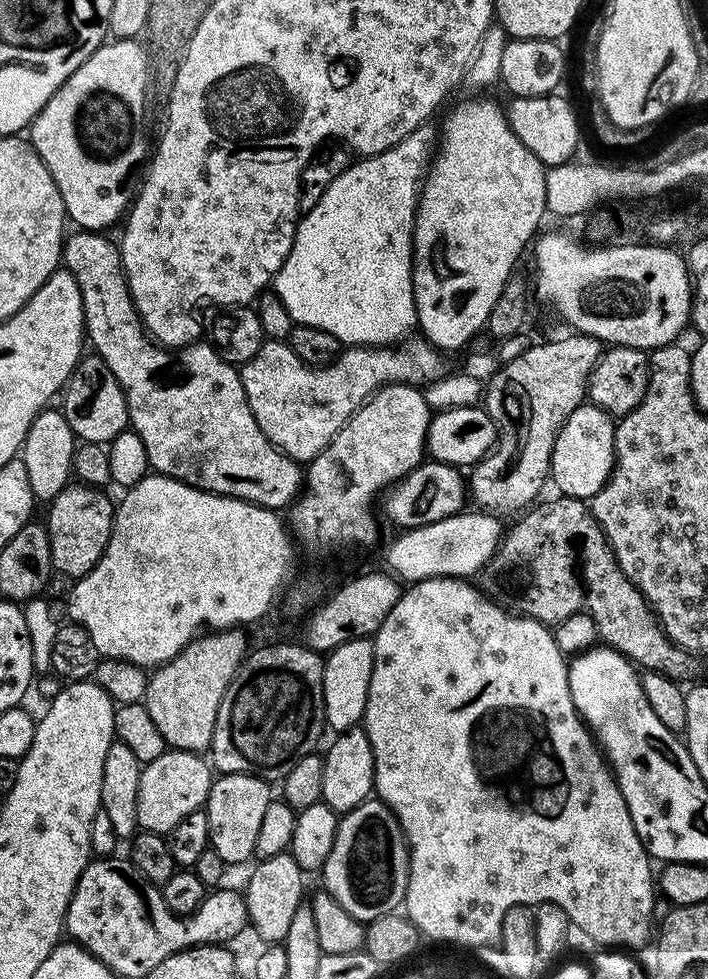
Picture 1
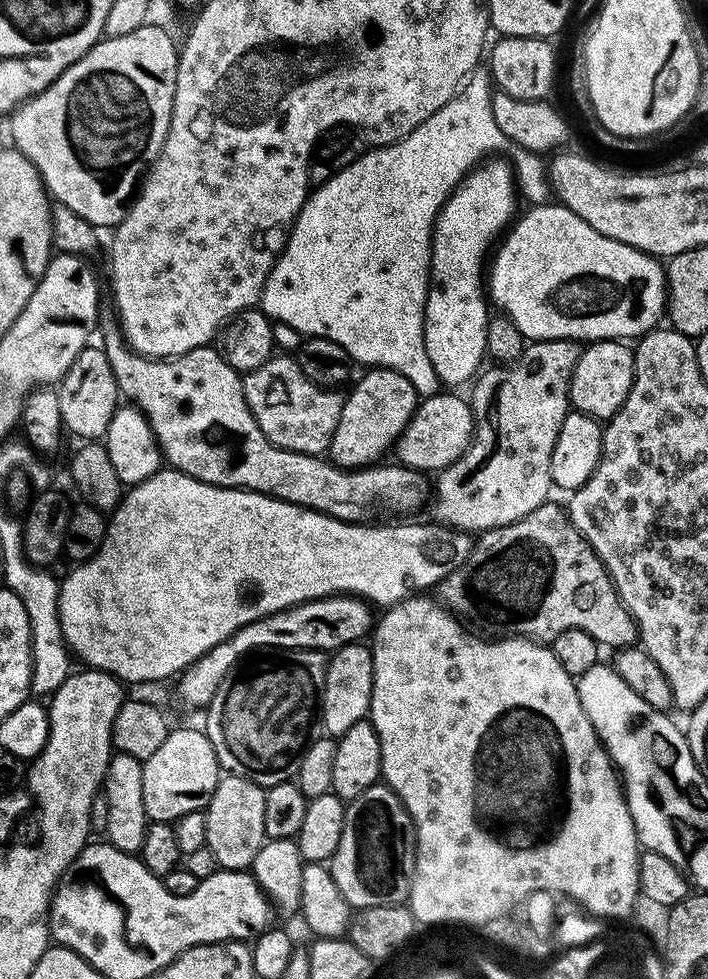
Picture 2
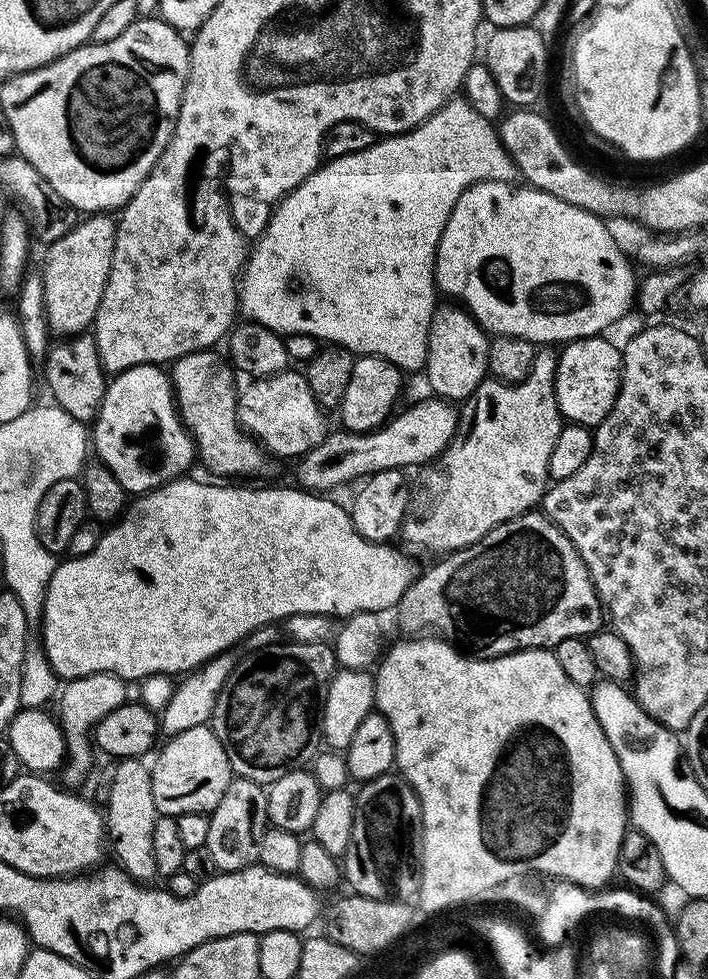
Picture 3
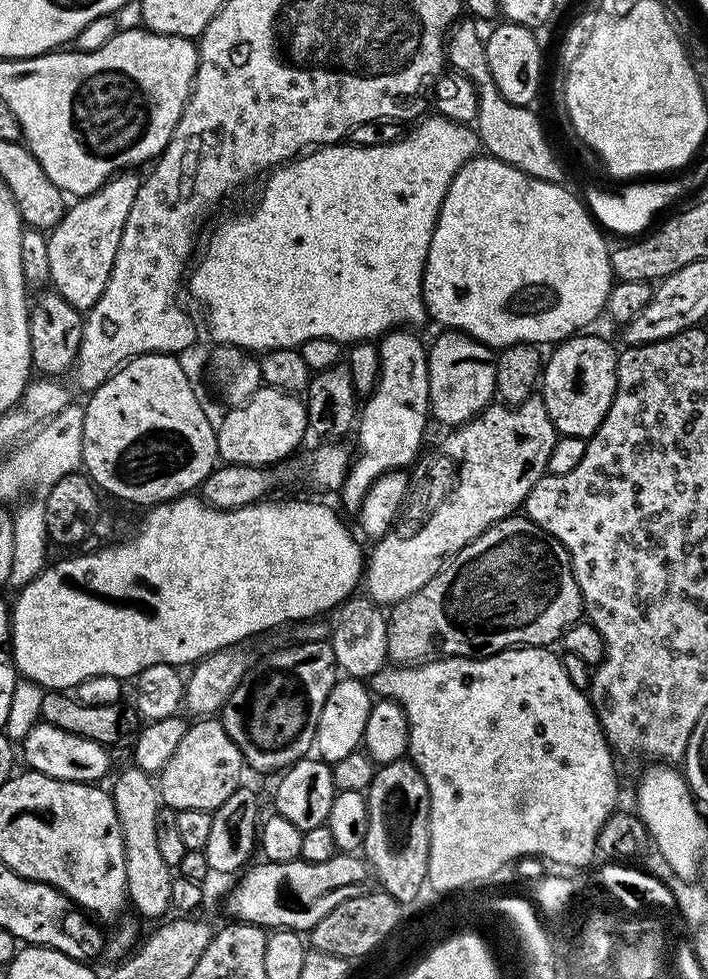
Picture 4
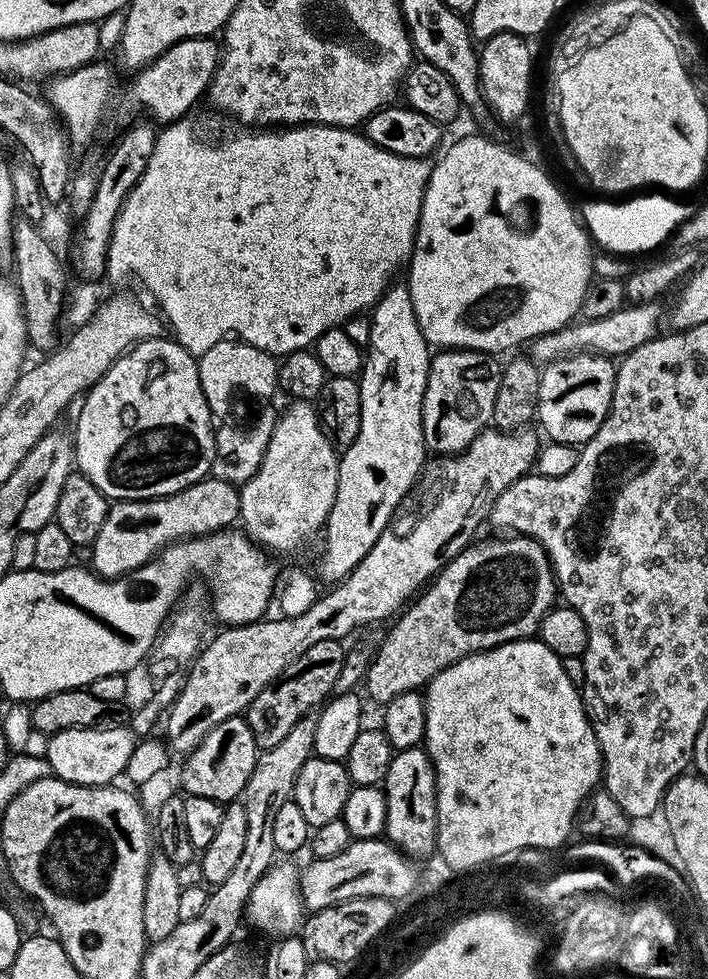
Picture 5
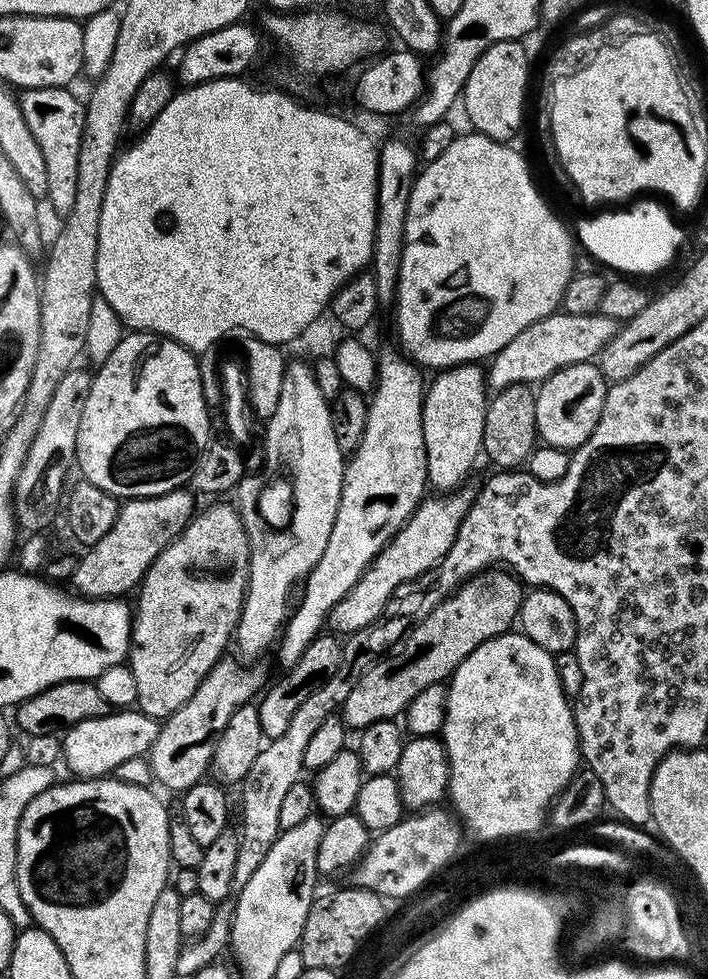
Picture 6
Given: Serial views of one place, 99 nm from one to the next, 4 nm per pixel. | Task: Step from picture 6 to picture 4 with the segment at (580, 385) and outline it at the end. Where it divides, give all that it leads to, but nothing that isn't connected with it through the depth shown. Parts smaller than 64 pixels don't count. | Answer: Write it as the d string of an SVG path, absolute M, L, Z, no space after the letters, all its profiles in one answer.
M577 334L561 340L549 351L552 352L549 356L547 353L542 364L546 414L550 414L550 422L554 422L560 436L587 438L595 434L616 393L617 349L612 349L611 342L600 336L588 335Z

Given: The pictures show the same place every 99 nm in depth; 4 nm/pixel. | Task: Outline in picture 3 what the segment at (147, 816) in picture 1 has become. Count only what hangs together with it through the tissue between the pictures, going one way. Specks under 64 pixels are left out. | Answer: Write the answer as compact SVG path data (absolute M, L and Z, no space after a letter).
M203 724L194 726L194 730L182 730L182 734L165 739L163 744L155 753L156 761L150 764L157 813L175 817L191 812L211 814L234 779L230 758L226 758L222 742L218 742L208 724Z

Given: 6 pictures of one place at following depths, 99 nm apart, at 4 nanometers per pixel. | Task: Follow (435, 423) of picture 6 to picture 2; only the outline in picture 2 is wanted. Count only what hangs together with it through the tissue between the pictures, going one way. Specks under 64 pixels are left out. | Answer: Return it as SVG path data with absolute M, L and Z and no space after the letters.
M496 158L473 168L436 216L436 225L432 228L432 279L424 311L424 341L441 385L467 385L481 371L480 363L486 360L486 326L490 319L484 277L486 261L517 215L516 200L518 185L514 173L503 159Z

